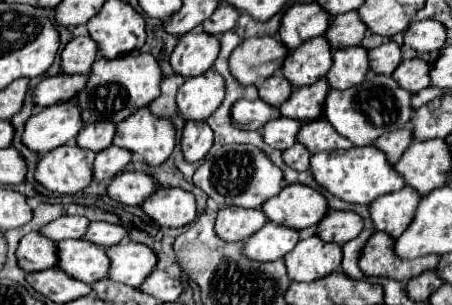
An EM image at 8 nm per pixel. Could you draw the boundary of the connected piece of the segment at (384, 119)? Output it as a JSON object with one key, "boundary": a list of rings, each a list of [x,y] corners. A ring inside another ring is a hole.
{"boundary":[[[369,75],[361,85],[345,91],[331,89],[323,107],[325,119],[337,129],[337,133],[361,147],[373,145],[375,139],[387,131],[405,127],[411,121],[411,113],[411,93],[399,87],[399,83],[395,83],[395,79],[389,75]]]}

